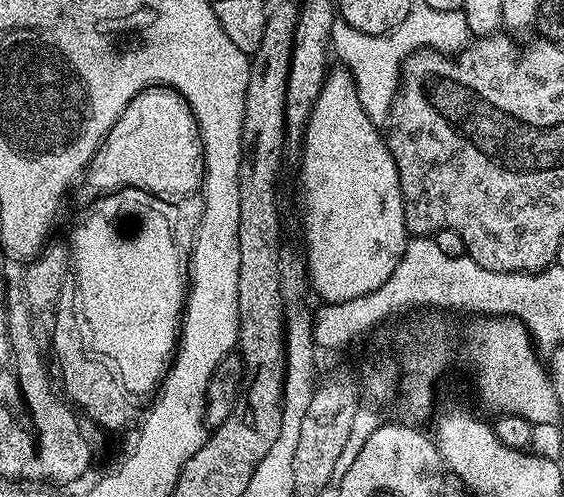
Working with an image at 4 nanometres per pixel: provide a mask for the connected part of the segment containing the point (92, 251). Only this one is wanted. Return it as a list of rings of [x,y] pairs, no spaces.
[[[123,189],[108,193],[97,198],[94,205],[94,213],[84,218],[78,227],[71,231],[68,236],[71,258],[75,259],[78,267],[78,294],[82,293],[82,317],[86,317],[86,325],[82,325],[82,333],[86,333],[86,341],[102,353],[102,362],[119,373],[123,385],[127,389],[145,392],[148,395],[153,394],[166,380],[167,373],[170,372],[170,366],[174,363],[174,355],[180,340],[180,322],[184,317],[184,306],[188,296],[188,269],[182,266],[182,253],[178,250],[178,241],[176,237],[175,226],[166,229],[166,221],[154,213],[154,209],[146,209],[150,205],[150,193],[145,193],[139,189]]]

